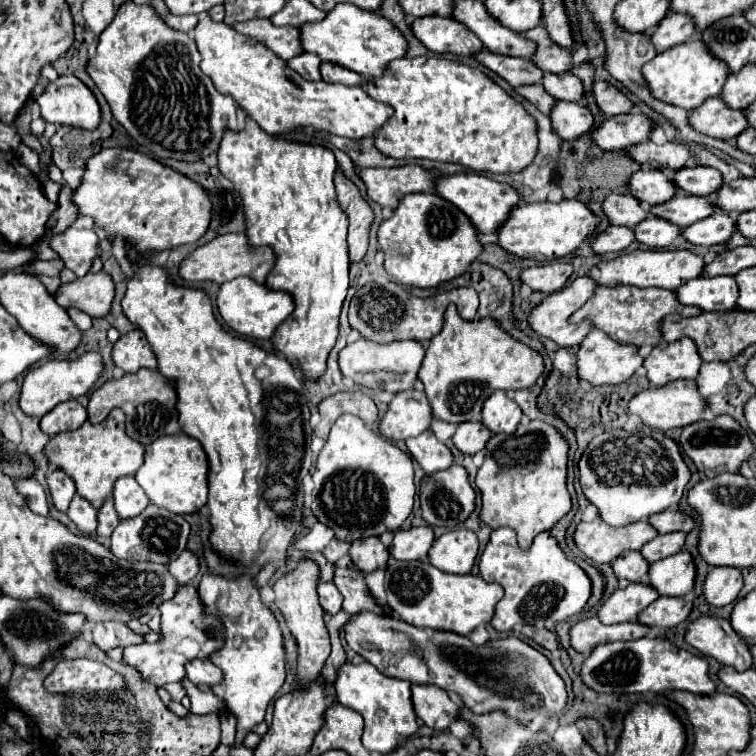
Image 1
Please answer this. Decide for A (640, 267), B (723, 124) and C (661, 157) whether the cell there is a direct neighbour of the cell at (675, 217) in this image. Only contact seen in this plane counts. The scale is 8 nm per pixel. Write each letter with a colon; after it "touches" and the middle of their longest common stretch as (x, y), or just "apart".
A: apart
B: apart
C: apart

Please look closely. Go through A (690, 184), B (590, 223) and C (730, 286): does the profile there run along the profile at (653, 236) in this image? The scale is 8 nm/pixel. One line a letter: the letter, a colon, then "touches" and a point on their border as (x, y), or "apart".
A: apart
B: apart
C: apart

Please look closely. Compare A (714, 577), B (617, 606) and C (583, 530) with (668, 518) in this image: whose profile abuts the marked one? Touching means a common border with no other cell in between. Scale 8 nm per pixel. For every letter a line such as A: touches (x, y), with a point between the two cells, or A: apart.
A: apart
B: apart
C: touches (653, 526)

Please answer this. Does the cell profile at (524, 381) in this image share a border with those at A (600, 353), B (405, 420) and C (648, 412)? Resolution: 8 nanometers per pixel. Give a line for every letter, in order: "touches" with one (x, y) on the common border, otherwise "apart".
A: apart
B: touches (429, 404)
C: apart

